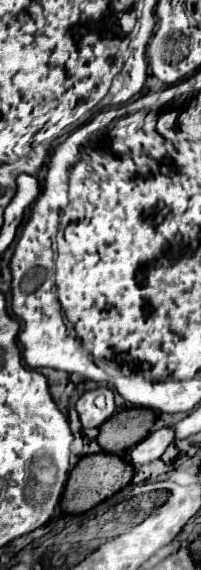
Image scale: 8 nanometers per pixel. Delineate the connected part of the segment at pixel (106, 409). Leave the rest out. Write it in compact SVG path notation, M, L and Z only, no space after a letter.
M98 388L94 392L86 392L76 402L76 412L80 416L82 428L98 428L114 414L114 394L108 388Z

